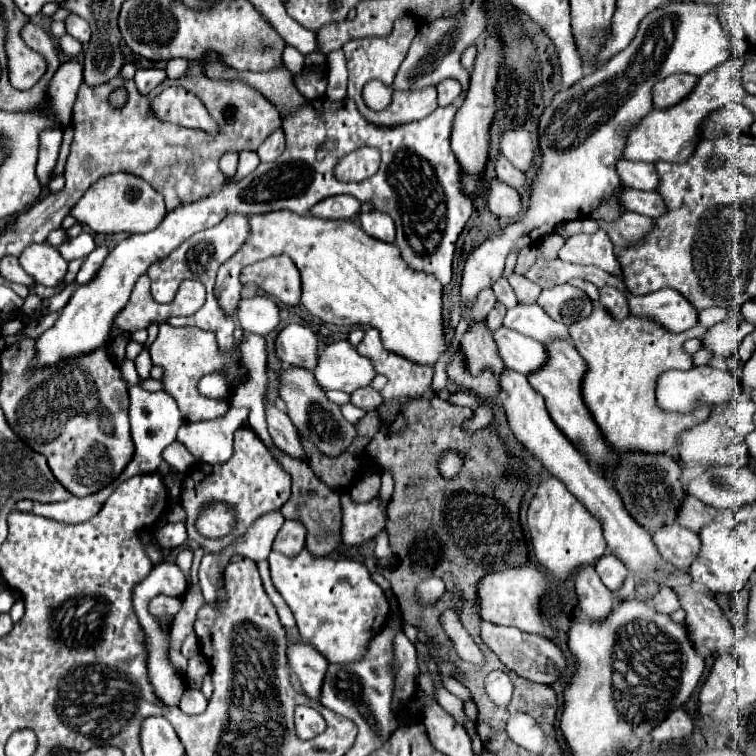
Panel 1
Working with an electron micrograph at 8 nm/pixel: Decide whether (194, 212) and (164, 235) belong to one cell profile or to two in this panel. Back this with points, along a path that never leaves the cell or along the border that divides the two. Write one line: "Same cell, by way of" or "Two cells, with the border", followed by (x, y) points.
Same cell, by way of (171, 242)

